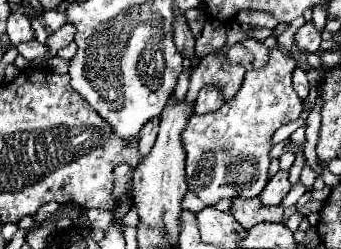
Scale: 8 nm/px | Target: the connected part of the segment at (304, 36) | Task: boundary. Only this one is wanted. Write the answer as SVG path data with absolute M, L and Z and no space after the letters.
M313 20L305 22L297 36L295 36L295 46L301 50L301 52L319 52L319 46L321 46L321 30L315 28Z

